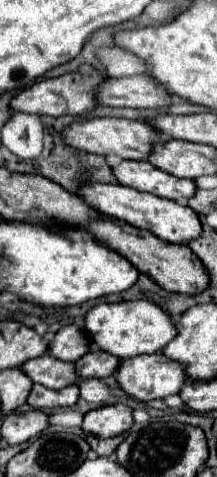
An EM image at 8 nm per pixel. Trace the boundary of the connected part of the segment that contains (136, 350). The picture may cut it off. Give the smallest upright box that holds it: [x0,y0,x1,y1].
[84,300,176,358]

